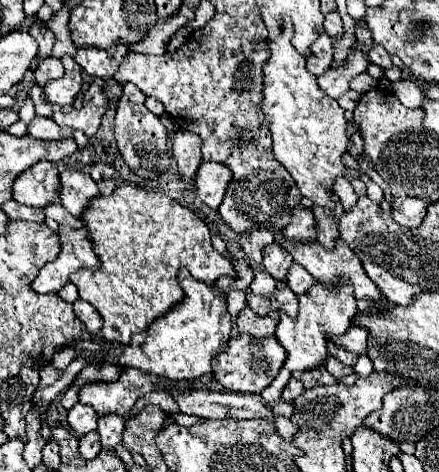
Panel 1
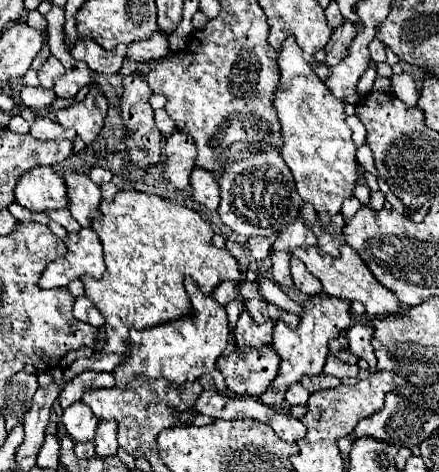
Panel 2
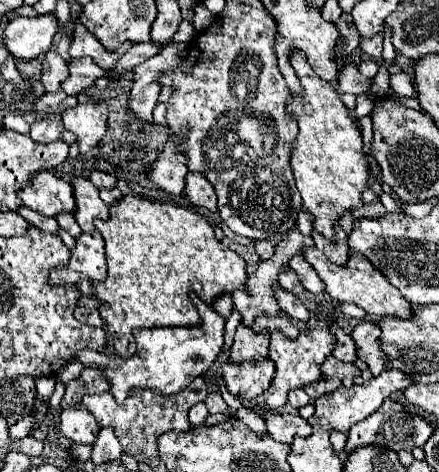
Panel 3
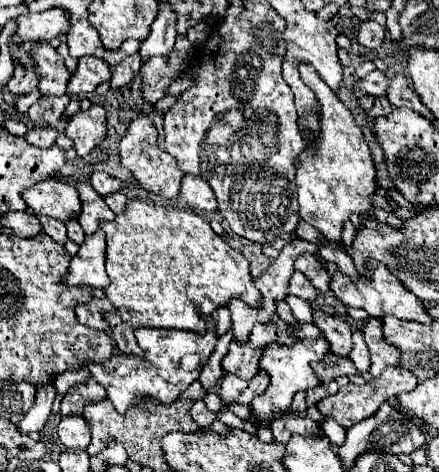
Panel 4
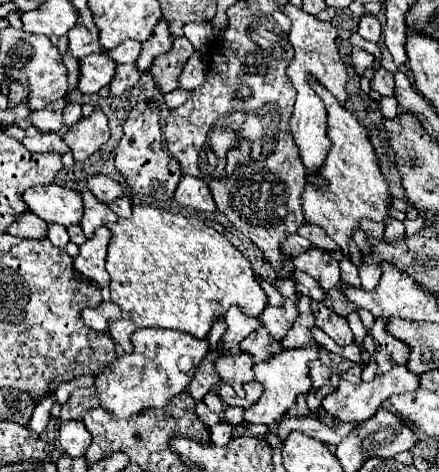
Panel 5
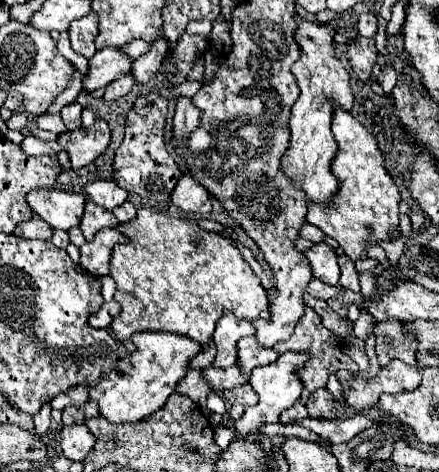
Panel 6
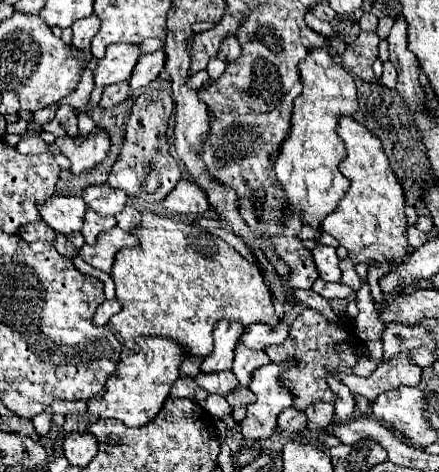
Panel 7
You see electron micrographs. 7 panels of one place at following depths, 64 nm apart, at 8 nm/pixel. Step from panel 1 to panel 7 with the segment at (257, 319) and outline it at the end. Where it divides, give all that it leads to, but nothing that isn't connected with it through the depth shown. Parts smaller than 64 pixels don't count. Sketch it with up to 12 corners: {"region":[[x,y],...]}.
{"region":[[232,370],[200,372],[196,384],[208,394],[226,396],[238,386]]}

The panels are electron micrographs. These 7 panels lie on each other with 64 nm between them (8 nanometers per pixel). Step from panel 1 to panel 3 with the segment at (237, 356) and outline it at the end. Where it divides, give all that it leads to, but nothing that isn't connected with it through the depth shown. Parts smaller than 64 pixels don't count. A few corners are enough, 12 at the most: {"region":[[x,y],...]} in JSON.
{"region":[[268,358],[240,364],[226,360],[228,390],[254,400],[272,382]]}

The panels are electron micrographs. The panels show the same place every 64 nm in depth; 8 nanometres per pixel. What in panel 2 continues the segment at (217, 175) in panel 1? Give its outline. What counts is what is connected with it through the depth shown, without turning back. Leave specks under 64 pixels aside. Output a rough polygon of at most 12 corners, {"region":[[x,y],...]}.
{"region":[[194,168],[194,200],[210,210],[220,202],[216,174]]}

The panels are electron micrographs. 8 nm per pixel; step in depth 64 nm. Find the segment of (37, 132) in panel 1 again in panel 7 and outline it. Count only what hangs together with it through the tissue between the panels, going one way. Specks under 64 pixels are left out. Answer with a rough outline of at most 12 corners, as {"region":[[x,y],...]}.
{"region":[[38,134],[22,136],[22,154],[44,154],[48,144]]}

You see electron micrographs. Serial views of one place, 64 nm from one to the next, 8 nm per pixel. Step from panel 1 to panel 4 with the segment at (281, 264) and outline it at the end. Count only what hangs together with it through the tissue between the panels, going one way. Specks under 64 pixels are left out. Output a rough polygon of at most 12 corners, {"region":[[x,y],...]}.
{"region":[[294,270],[288,290],[308,302],[318,298],[310,280]]}

